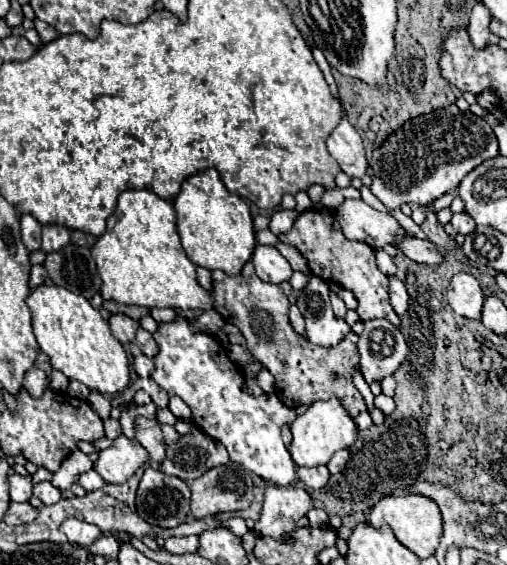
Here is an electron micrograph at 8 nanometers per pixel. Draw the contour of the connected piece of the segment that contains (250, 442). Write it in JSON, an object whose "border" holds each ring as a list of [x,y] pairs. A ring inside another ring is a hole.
{"border":[[[178,316],[176,322],[172,324],[160,324],[158,332],[154,334],[154,340],[160,346],[160,354],[154,358],[154,372],[152,372],[152,380],[168,392],[168,396],[180,396],[190,408],[192,408],[192,422],[204,430],[212,440],[220,442],[226,450],[232,462],[242,464],[246,470],[258,474],[260,478],[276,484],[276,486],[292,486],[296,482],[296,466],[288,454],[286,444],[280,438],[280,428],[284,424],[292,424],[292,420],[296,418],[294,408],[284,406],[276,394],[268,396],[262,394],[258,398],[250,396],[248,392],[244,392],[244,376],[242,370],[230,362],[226,350],[222,348],[222,344],[218,340],[214,340],[210,334],[200,332],[192,320]]]}

